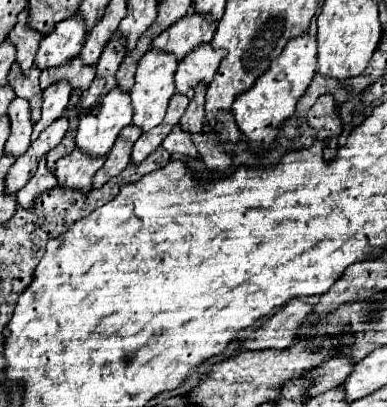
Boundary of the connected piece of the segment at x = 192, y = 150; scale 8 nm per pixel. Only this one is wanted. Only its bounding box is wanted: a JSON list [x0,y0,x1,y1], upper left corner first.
[161,126,199,159]

